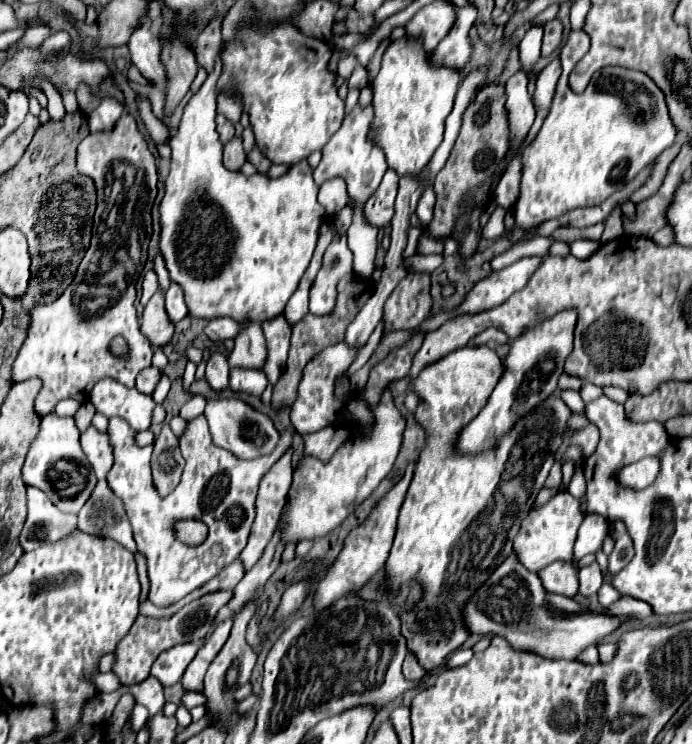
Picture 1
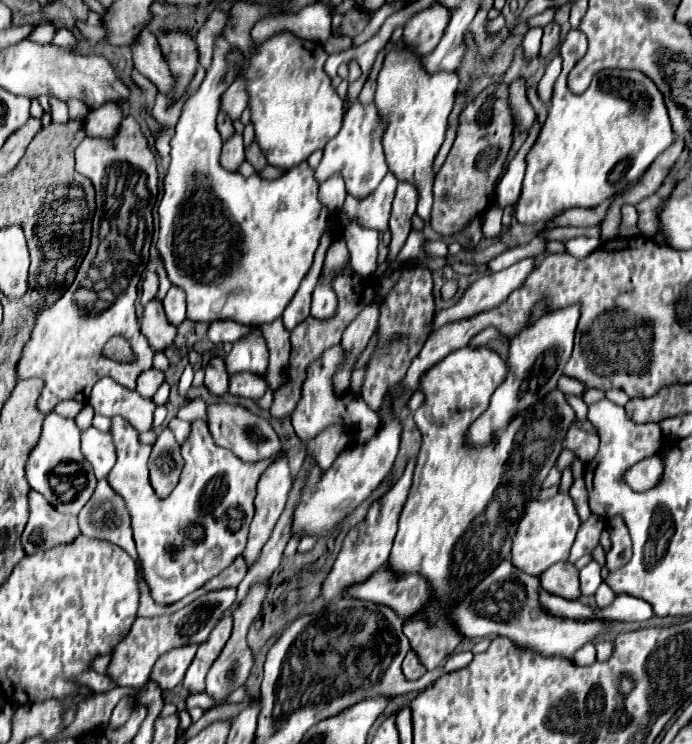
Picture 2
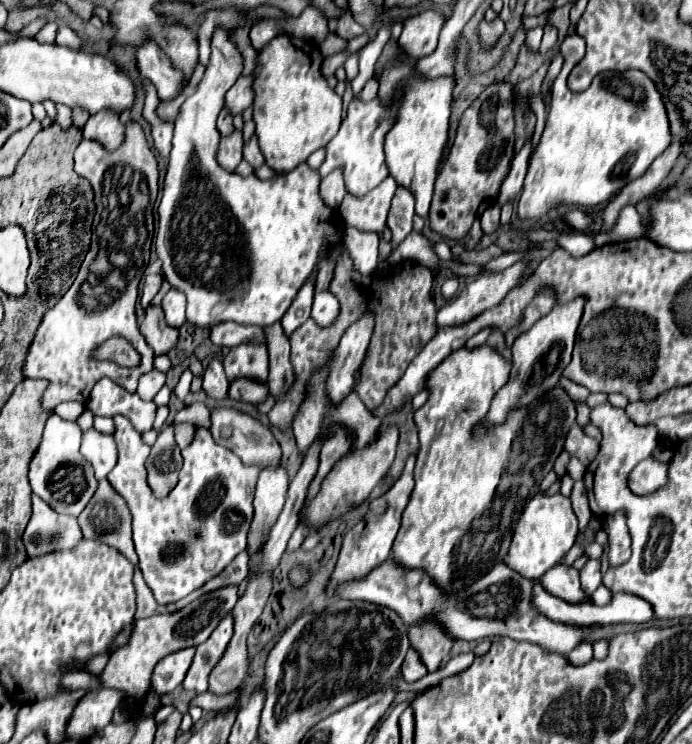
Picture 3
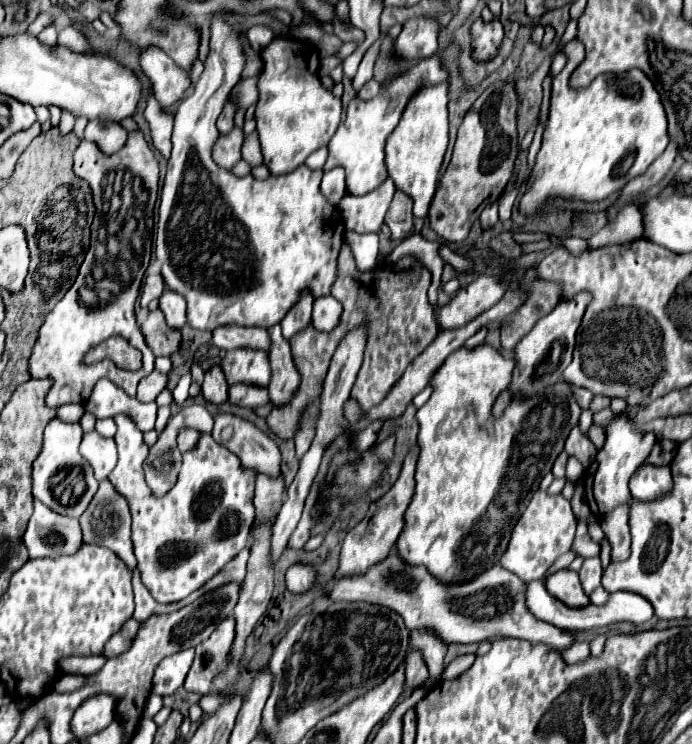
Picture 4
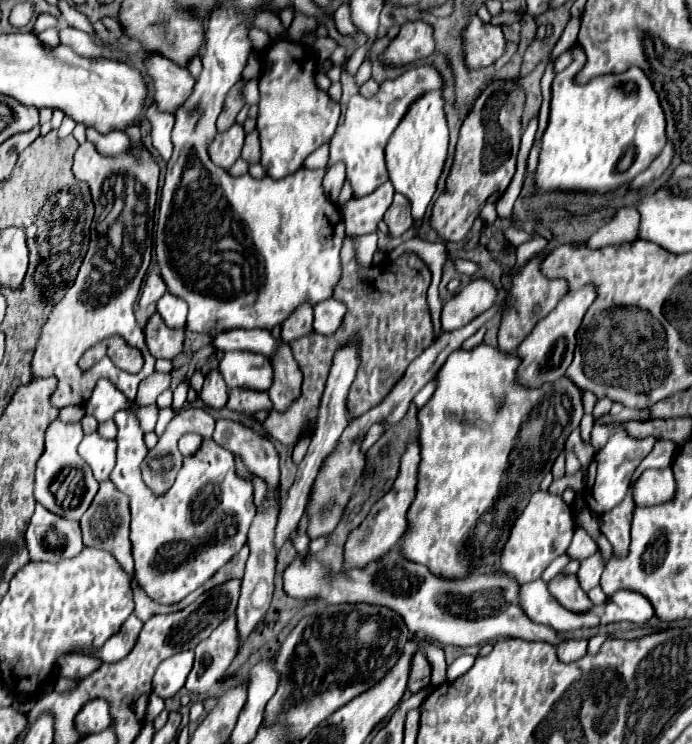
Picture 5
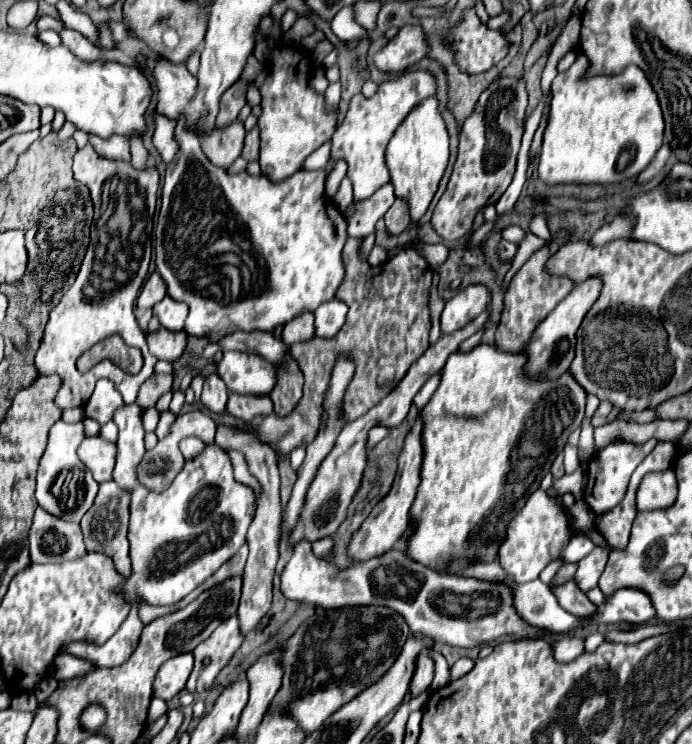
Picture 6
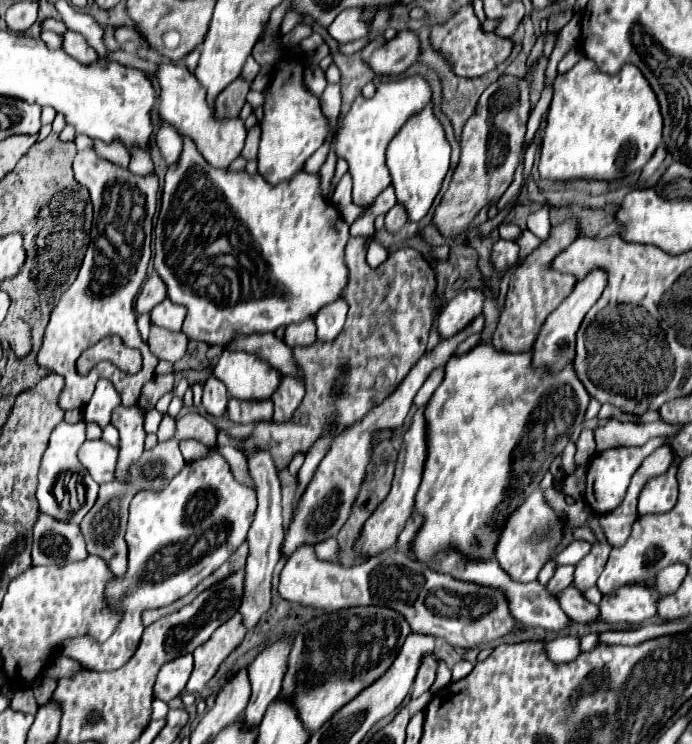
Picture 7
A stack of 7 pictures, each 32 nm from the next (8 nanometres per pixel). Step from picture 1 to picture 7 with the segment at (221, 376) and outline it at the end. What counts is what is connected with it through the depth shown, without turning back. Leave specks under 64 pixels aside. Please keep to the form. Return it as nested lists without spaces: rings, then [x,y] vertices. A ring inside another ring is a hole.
[[[210,376],[204,382],[202,406],[208,410],[208,414],[222,416],[226,412],[226,404],[228,404],[228,390],[224,388],[224,384],[216,376]]]

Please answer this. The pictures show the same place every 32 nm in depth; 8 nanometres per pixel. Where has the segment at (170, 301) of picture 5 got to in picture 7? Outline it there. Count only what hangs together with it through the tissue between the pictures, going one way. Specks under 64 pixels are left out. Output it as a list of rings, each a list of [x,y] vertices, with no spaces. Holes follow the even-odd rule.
[[[166,298],[164,302],[160,302],[152,312],[150,312],[150,320],[156,326],[162,326],[166,330],[178,332],[182,330],[182,322],[184,322],[186,310],[180,304],[174,304],[170,298]]]

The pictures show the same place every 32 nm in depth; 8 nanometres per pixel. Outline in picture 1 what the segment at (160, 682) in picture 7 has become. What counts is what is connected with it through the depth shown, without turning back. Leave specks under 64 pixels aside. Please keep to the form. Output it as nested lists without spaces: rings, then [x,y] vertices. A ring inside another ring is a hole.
[[[186,642],[186,644],[172,646],[156,658],[150,674],[154,678],[158,678],[162,682],[162,686],[172,686],[182,678],[186,666],[192,662],[196,652],[198,652],[196,642]]]

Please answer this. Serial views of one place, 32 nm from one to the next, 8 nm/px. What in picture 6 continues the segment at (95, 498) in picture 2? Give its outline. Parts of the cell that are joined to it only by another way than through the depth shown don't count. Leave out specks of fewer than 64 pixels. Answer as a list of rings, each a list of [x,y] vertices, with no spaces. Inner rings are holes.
[[[104,482],[104,484],[100,484],[98,496],[96,496],[92,508],[84,514],[84,518],[80,522],[86,548],[112,556],[116,568],[120,568],[120,574],[124,574],[124,576],[130,574],[130,566],[132,566],[130,564],[130,542],[126,538],[128,536],[128,520],[130,520],[128,504],[130,504],[130,496],[126,492],[116,488],[114,482]]]

